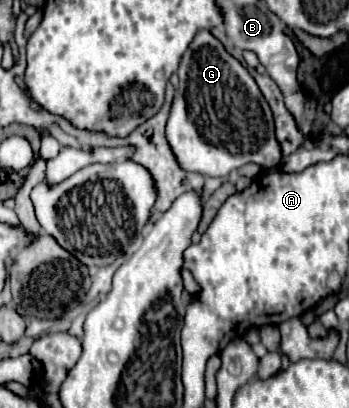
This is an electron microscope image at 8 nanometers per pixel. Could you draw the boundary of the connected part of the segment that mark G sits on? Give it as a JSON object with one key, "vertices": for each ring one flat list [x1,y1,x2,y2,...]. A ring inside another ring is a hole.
{"vertices":[[198,30,190,42,180,60,178,76,180,84,172,100,166,140,182,170,210,178,228,176,250,162,268,168,280,164,282,154,274,138,274,120,268,102,262,98,248,70,208,30]]}

